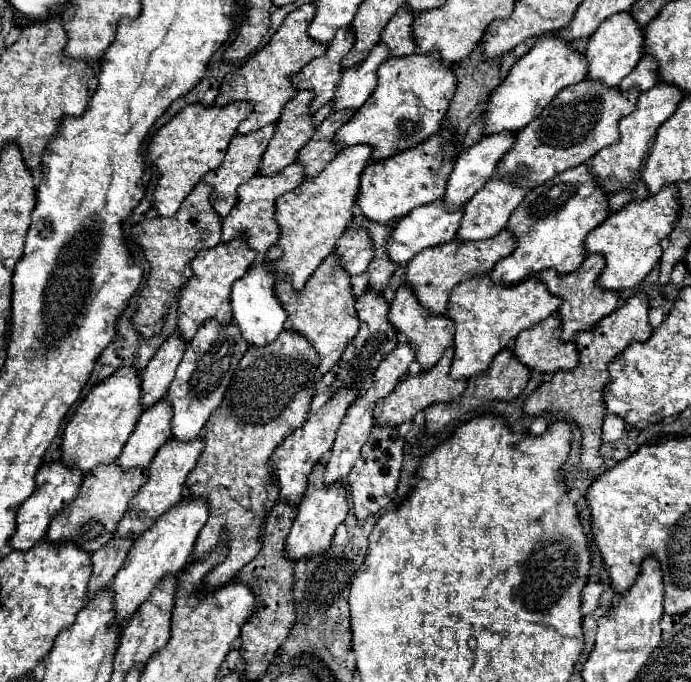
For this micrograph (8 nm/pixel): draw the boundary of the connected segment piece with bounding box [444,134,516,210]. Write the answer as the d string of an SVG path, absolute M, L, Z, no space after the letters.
M492 134L490 138L484 136L470 150L466 150L458 156L456 166L454 166L448 186L446 186L446 194L444 194L446 208L450 208L450 210L462 208L494 176L494 166L498 166L498 158L504 158L506 150L510 150L510 146L514 146L514 138L516 138L516 134Z

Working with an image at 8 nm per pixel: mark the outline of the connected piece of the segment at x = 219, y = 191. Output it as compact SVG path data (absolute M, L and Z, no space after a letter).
M270 124L270 126L264 126L262 130L258 130L258 132L254 132L254 134L244 134L244 136L238 134L238 136L234 136L234 138L230 140L228 150L226 150L224 162L222 162L216 170L208 172L208 174L202 178L202 182L214 186L214 192L212 192L212 196L210 196L210 202L212 202L214 210L216 210L222 218L228 216L230 210L234 208L234 204L236 204L236 200L238 200L238 186L244 184L250 176L254 176L254 174L258 172L262 154L266 152L266 146L268 146L268 142L270 142L272 136L274 136L274 128L276 128L276 126Z

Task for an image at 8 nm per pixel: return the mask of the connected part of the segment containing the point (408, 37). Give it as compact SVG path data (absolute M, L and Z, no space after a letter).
M402 6L388 22L382 34L382 42L390 48L390 56L398 58L414 52L414 34L410 34L414 14L416 12L412 12L408 6Z

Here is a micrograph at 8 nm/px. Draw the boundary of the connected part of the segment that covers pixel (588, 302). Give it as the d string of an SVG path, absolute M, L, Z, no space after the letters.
M590 254L586 256L584 264L570 272L570 274L554 274L554 270L542 270L538 276L542 278L542 282L546 284L546 288L560 296L564 302L560 306L560 316L562 316L562 340L568 342L572 338L572 334L582 332L582 330L592 330L602 318L606 318L608 314L612 314L618 308L618 300L620 300L620 292L616 290L604 290L600 288L598 276L604 270L606 262L600 254Z

